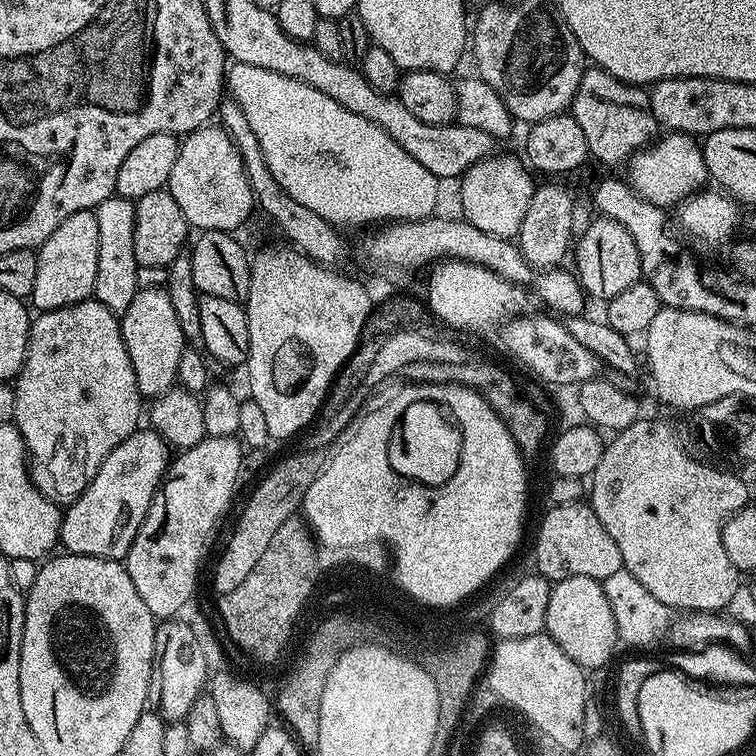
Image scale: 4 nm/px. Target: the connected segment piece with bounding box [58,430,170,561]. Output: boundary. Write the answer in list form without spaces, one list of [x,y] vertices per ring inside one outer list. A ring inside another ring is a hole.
[[[151,430],[132,432],[130,438],[114,446],[102,462],[98,474],[94,474],[90,486],[86,486],[84,493],[63,509],[59,547],[73,556],[123,561],[168,470],[168,452],[170,445]]]

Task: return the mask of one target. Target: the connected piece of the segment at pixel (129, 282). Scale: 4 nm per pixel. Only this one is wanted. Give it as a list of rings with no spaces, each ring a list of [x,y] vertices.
[[[125,196],[106,198],[95,209],[98,218],[98,278],[95,299],[114,313],[122,314],[138,291],[138,265],[134,258],[134,214],[136,205]]]

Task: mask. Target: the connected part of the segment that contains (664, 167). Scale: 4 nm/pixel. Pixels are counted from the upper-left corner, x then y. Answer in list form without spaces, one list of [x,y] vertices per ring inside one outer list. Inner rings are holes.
[[[668,132],[647,148],[641,148],[631,160],[627,161],[627,168],[626,179],[633,190],[646,202],[657,204],[663,209],[667,209],[668,204],[676,206],[689,196],[695,196],[707,185],[704,183],[709,183],[710,180],[703,147],[693,137],[682,132]]]

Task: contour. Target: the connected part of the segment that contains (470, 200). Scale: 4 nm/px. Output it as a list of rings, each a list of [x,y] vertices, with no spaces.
[[[487,156],[470,166],[458,180],[463,219],[478,226],[478,230],[486,230],[486,234],[494,234],[503,240],[519,237],[522,218],[526,218],[526,206],[530,206],[534,187],[533,173],[517,156]]]

